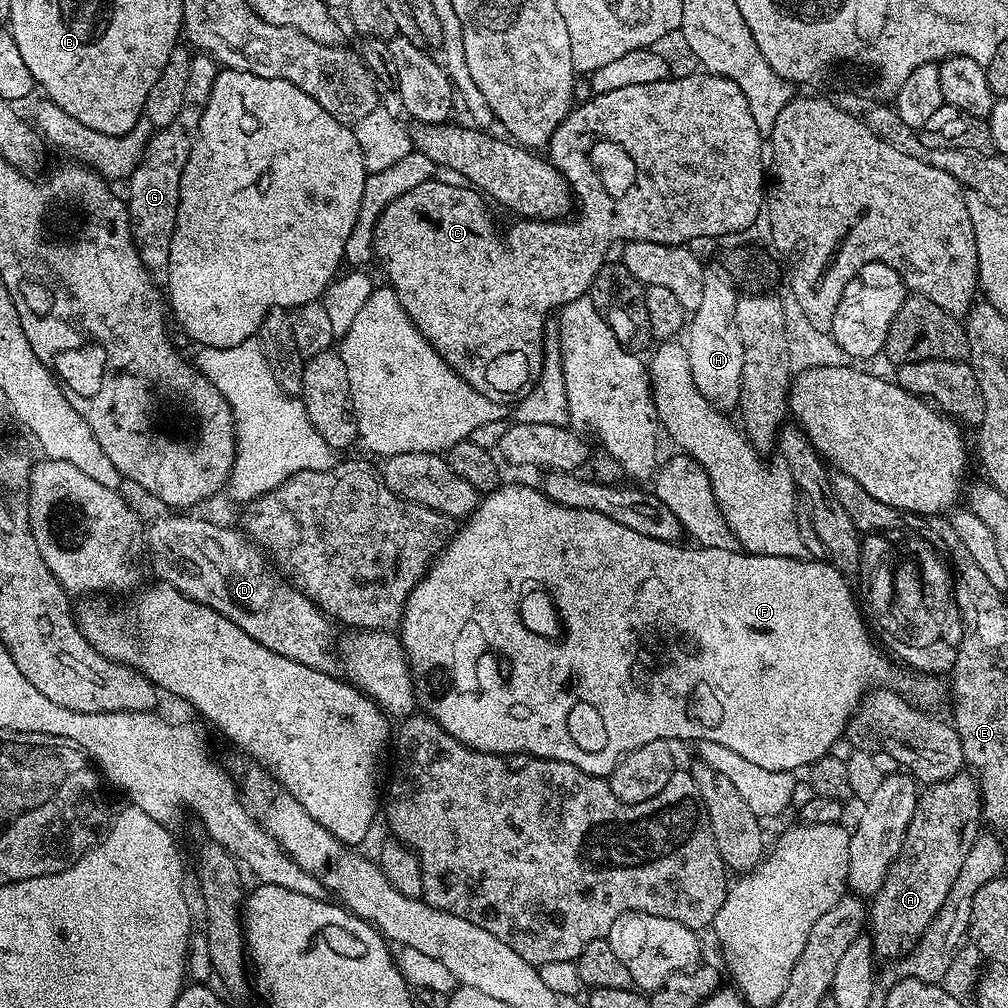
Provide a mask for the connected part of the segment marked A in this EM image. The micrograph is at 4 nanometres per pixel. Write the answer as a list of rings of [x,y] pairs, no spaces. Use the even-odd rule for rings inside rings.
[[[957,774],[948,780],[939,780],[937,784],[929,784],[916,797],[914,818],[910,818],[910,826],[906,830],[906,838],[902,842],[902,850],[898,858],[890,866],[884,879],[884,889],[876,899],[876,909],[870,913],[873,928],[876,928],[872,938],[872,947],[879,948],[885,955],[903,951],[915,939],[927,923],[932,912],[939,907],[948,890],[956,871],[959,871],[960,861],[964,852],[974,846],[974,842],[982,833],[982,805],[980,802],[980,785],[975,775]]]

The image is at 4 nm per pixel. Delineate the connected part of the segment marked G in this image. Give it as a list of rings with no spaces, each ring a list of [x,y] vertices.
[[[196,54],[196,57],[191,57],[184,105],[182,110],[178,110],[178,118],[174,118],[170,126],[155,129],[148,137],[144,157],[126,181],[126,207],[132,225],[132,241],[140,252],[141,263],[156,278],[163,277],[168,271],[170,242],[174,238],[174,226],[178,218],[182,170],[186,166],[186,158],[190,158],[190,150],[196,141],[200,119],[204,113],[204,103],[210,98],[217,71],[218,65],[211,56]]]

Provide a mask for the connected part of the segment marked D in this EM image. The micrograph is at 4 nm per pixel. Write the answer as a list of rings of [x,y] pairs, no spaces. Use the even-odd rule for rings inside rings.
[[[168,514],[165,520],[156,520],[152,525],[147,525],[146,531],[143,533],[142,540],[146,545],[148,543],[148,560],[152,563],[152,572],[156,575],[157,581],[174,586],[182,594],[186,594],[191,600],[199,604],[210,606],[212,610],[218,610],[218,614],[222,614],[226,618],[230,618],[230,622],[237,624],[242,630],[246,630],[246,634],[250,634],[250,638],[254,638],[262,646],[266,646],[267,650],[272,650],[275,654],[282,655],[283,658],[293,659],[294,662],[300,662],[304,666],[313,667],[314,670],[335,673],[338,668],[338,652],[334,647],[334,636],[332,640],[332,628],[334,624],[329,617],[320,611],[320,607],[311,600],[303,596],[297,588],[292,585],[291,580],[285,578],[270,563],[264,549],[259,548],[257,544],[253,544],[243,531],[232,528],[223,528],[220,524],[215,524],[212,520],[199,520],[198,517],[192,516],[196,514]]]

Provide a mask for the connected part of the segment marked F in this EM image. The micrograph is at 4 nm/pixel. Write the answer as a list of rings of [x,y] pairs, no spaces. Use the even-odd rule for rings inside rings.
[[[505,483],[503,486],[487,493],[480,503],[476,505],[476,509],[474,509],[471,516],[461,523],[464,525],[461,528],[459,525],[453,531],[448,545],[440,551],[439,556],[428,567],[428,573],[418,581],[414,586],[414,590],[408,595],[408,601],[404,607],[404,617],[398,625],[400,643],[404,646],[404,653],[408,655],[413,677],[429,676],[434,683],[441,684],[444,687],[441,692],[428,692],[425,696],[423,693],[422,704],[423,707],[424,704],[428,707],[425,708],[427,715],[436,720],[438,726],[442,726],[442,730],[446,730],[446,734],[458,738],[460,744],[465,744],[466,747],[479,752],[492,752],[495,756],[501,758],[515,752],[526,752],[532,758],[570,762],[570,766],[578,766],[578,770],[582,770],[586,774],[607,778],[612,775],[612,771],[616,769],[621,758],[634,750],[638,750],[638,746],[646,746],[646,742],[654,742],[655,740],[669,742],[692,740],[691,742],[699,742],[705,740],[706,742],[718,742],[718,746],[730,746],[730,750],[734,750],[734,754],[742,754],[742,758],[754,762],[754,766],[762,766],[766,770],[795,773],[796,768],[800,768],[800,770],[807,769],[808,765],[813,764],[818,758],[829,755],[835,749],[832,747],[839,740],[842,740],[845,735],[848,721],[856,713],[856,707],[859,706],[866,693],[873,688],[879,688],[889,683],[888,679],[892,676],[893,661],[878,647],[877,641],[874,639],[873,633],[862,615],[862,608],[857,597],[856,600],[852,597],[852,588],[848,585],[851,584],[849,577],[842,575],[834,565],[825,562],[823,559],[805,558],[795,560],[794,558],[782,558],[781,556],[755,556],[752,552],[737,550],[735,547],[730,549],[710,549],[699,546],[683,548],[685,545],[680,542],[667,544],[658,538],[646,538],[646,534],[638,534],[638,530],[630,530],[630,526],[622,526],[622,522],[614,522],[614,518],[606,518],[606,514],[598,514],[594,510],[562,506],[558,502],[554,502],[549,496],[545,496],[539,487],[531,488],[528,484],[507,484]],[[492,652],[501,652],[508,659],[509,666],[512,667],[508,672],[508,681],[505,684],[503,678],[500,677],[500,664],[496,661],[496,656]]]

